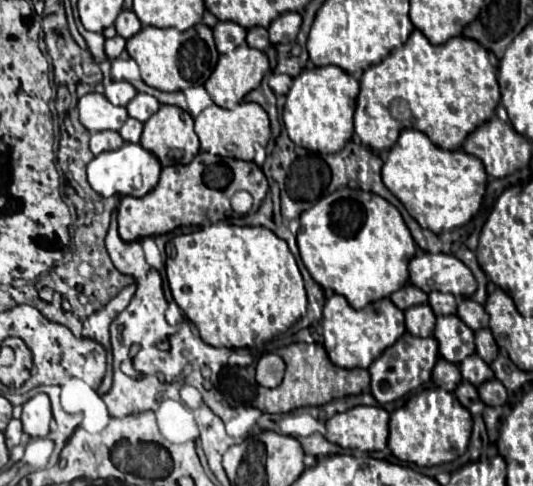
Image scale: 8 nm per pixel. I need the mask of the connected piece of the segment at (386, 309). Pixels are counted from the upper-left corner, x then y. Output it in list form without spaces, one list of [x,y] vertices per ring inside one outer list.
[[[332,294],[324,304],[322,318],[324,348],[336,366],[368,368],[382,354],[382,350],[392,346],[404,332],[406,332],[404,312],[398,306],[394,306],[390,298],[382,298],[360,310],[352,308],[348,300],[340,294]]]

